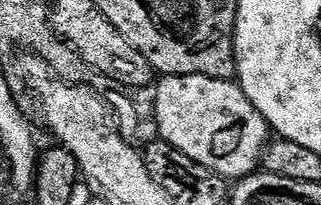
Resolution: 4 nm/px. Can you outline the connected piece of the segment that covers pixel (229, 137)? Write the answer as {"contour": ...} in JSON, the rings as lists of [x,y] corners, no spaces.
{"contour":[[[162,76],[159,81],[158,89],[154,92],[154,120],[158,123],[157,135],[161,139],[169,142],[176,150],[188,154],[188,158],[192,158],[192,162],[204,166],[215,177],[227,176],[230,182],[250,175],[251,172],[259,167],[260,155],[267,142],[271,139],[272,132],[267,125],[266,119],[256,110],[256,106],[252,106],[252,102],[246,97],[244,90],[237,82],[234,80],[221,80],[220,78],[208,78],[207,76]]]}

